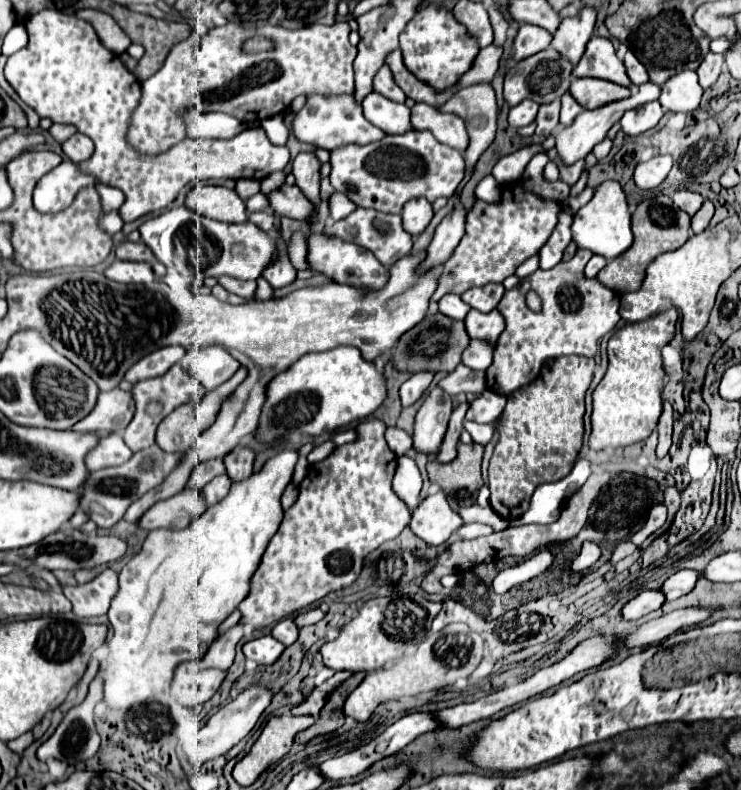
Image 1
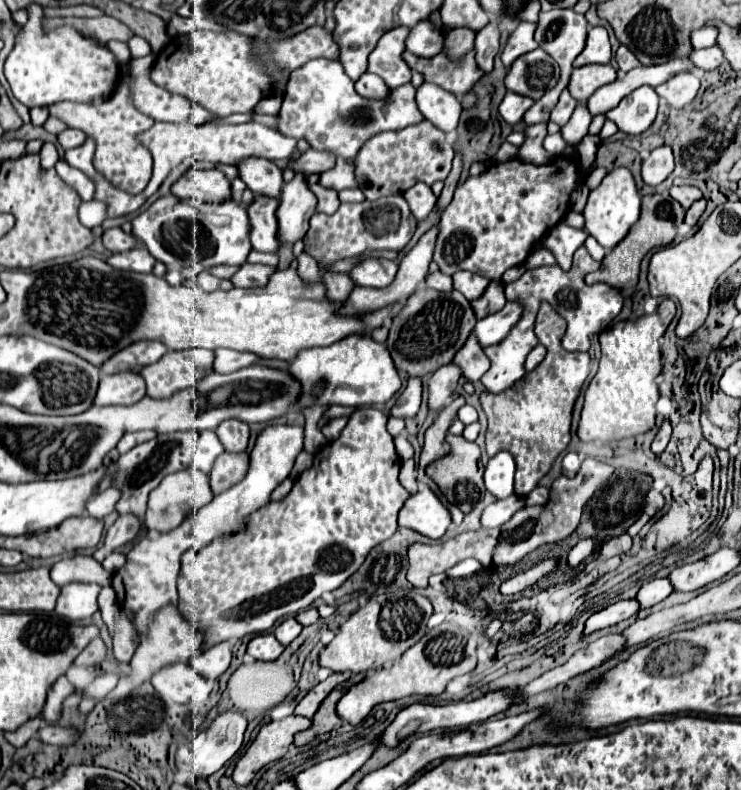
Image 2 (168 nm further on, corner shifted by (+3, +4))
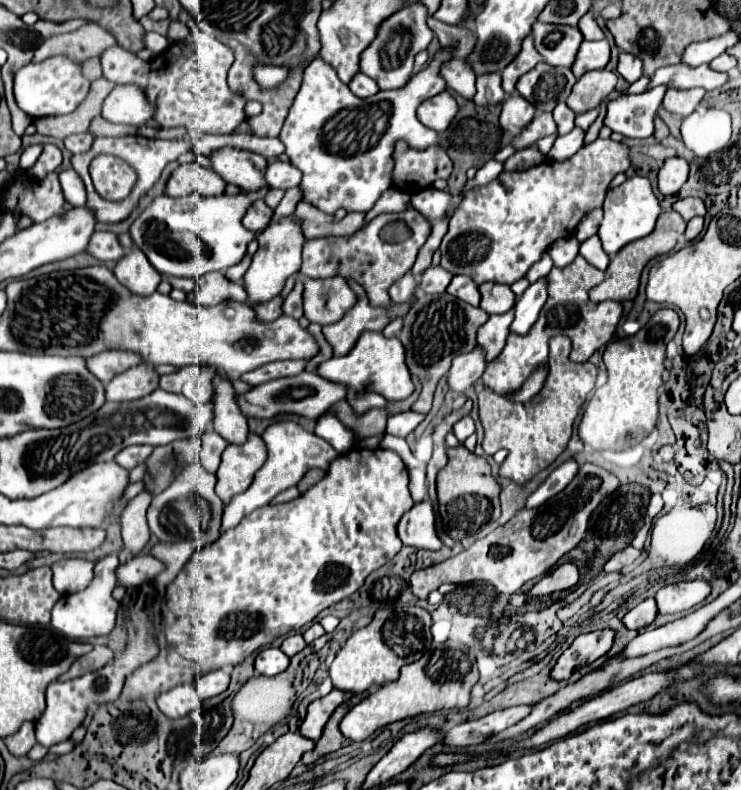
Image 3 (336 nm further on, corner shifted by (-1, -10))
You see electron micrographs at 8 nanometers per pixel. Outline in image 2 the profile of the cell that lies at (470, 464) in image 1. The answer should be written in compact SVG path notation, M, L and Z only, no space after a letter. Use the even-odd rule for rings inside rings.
M448 435L446 441L450 443L450 453L434 463L428 465L426 469L426 475L430 479L436 481L436 485L440 487L440 491L448 497L450 503L454 503L462 513L470 513L472 507L484 497L486 493L486 487L484 487L484 481L482 481L482 465L480 465L480 447L476 443L470 443L466 441L464 437L454 437L454 435Z

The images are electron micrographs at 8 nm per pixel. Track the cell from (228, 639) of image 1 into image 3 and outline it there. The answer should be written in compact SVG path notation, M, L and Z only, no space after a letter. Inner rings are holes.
M218 669L218 671L210 671L210 673L202 675L202 677L198 677L194 687L196 687L200 699L210 699L210 697L226 691L228 683L230 683L230 675L226 671L222 671L222 669Z

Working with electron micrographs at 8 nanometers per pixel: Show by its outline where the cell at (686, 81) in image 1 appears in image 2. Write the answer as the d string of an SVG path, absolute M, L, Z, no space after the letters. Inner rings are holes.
M684 71L678 73L676 77L668 79L666 83L656 87L656 93L668 101L670 107L682 109L690 105L698 93L700 87L700 75L696 71Z

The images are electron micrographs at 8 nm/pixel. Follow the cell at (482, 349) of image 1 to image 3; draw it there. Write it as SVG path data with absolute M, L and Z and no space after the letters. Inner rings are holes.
M548 277L538 279L536 283L532 283L522 297L516 299L516 317L514 323L510 325L510 329L518 335L524 335L524 331L530 331L530 327L536 323L540 309L546 303L546 287L548 287Z

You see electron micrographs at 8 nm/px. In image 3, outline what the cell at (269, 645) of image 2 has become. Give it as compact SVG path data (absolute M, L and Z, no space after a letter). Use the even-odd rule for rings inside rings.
M278 647L262 649L256 655L256 673L266 675L266 677L274 677L274 675L282 673L288 667L288 661L290 659Z

